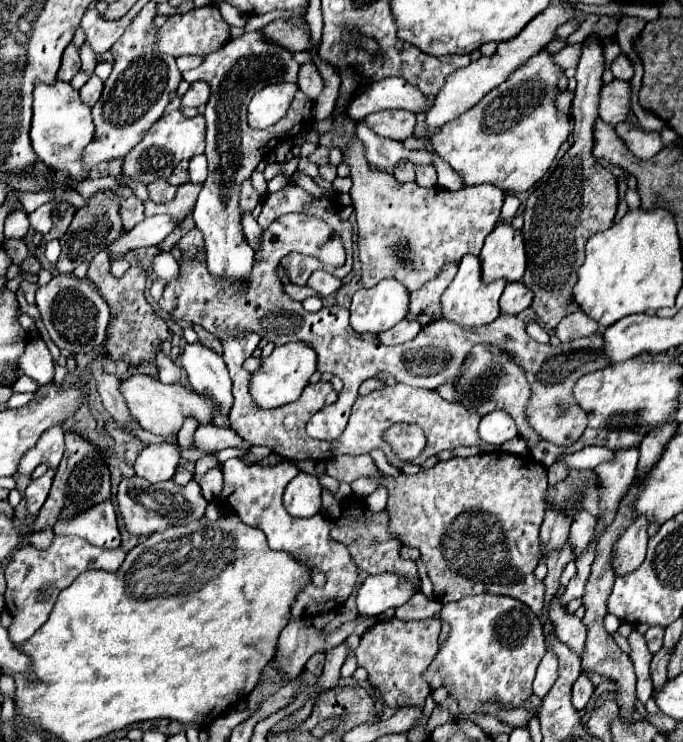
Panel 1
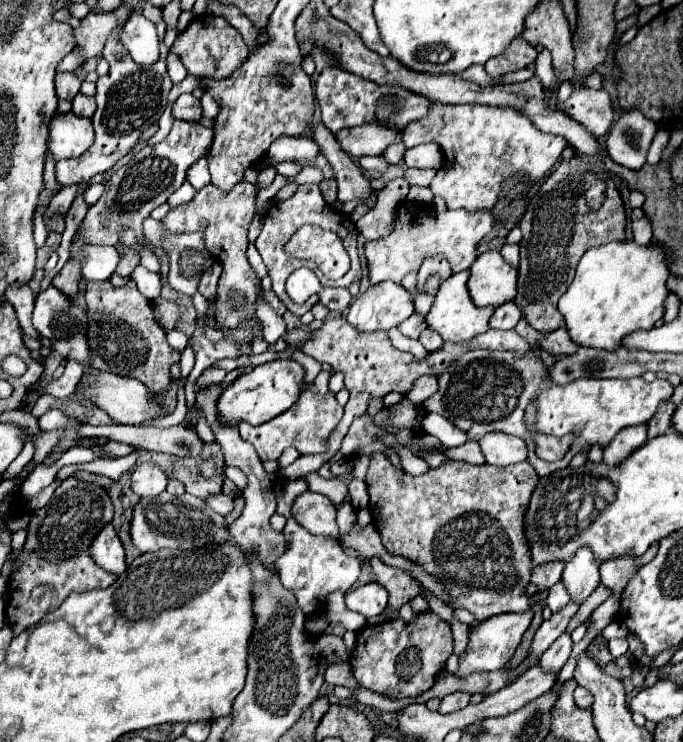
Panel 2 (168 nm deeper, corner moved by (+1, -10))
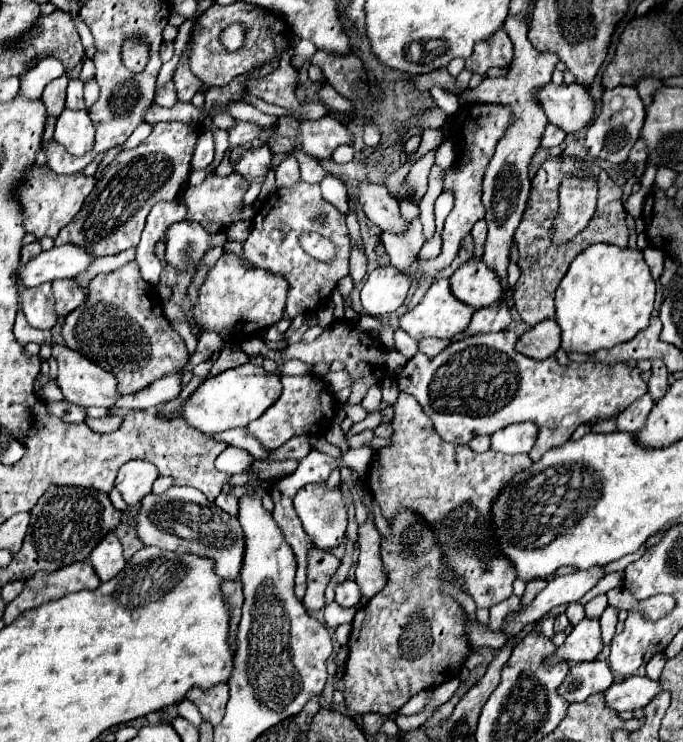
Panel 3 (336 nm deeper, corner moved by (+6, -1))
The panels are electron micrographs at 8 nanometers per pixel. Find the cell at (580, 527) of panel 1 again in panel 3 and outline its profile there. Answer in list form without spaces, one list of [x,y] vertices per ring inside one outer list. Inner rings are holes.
[[[570,602],[570,604],[566,606],[566,612],[564,612],[564,614],[568,616],[570,624],[574,626],[576,622],[580,622],[580,618],[584,618],[584,606],[582,606],[580,602]]]

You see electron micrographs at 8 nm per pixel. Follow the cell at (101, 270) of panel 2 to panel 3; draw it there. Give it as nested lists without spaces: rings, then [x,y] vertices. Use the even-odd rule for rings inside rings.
[[[74,244],[54,246],[48,252],[42,252],[32,262],[22,264],[18,276],[24,286],[38,286],[44,282],[52,282],[56,278],[76,278],[82,274],[96,258],[84,248]]]

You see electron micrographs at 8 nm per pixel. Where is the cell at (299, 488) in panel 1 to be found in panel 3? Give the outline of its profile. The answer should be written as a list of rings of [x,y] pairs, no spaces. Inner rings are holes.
[[[308,484],[296,494],[294,508],[316,548],[328,550],[344,544],[348,516],[338,488],[330,490],[326,484]]]

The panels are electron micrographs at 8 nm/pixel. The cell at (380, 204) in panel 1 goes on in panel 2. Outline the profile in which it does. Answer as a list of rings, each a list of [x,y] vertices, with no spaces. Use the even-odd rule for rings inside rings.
[[[403,203],[401,207],[395,209],[393,233],[383,239],[365,243],[371,285],[387,281],[387,279],[401,283],[401,279],[409,271],[421,267],[421,263],[427,255],[435,255],[435,253],[441,253],[449,259],[453,273],[469,269],[473,265],[473,261],[477,259],[477,243],[491,231],[493,223],[495,223],[495,219],[493,219],[493,213],[489,213],[489,211],[467,213],[467,211],[457,209],[457,211],[437,213],[433,207],[423,207],[423,205],[411,207],[411,203]]]

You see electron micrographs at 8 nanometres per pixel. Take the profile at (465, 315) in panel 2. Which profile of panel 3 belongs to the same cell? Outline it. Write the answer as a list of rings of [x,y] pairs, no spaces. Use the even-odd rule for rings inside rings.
[[[438,278],[430,286],[426,296],[420,300],[420,304],[400,318],[400,328],[406,330],[416,340],[430,338],[430,336],[434,336],[434,338],[452,338],[454,334],[464,332],[468,328],[468,322],[470,322],[472,314],[474,314],[474,308],[460,302],[460,300],[456,300],[456,296],[452,294],[450,280],[448,278]]]

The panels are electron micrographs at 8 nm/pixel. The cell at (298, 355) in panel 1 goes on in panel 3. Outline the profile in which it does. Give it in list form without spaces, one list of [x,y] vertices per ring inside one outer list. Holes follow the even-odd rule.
[[[246,362],[242,366],[230,368],[218,376],[212,376],[200,384],[200,388],[190,396],[184,408],[184,420],[204,434],[222,432],[236,426],[248,426],[266,408],[270,408],[282,394],[282,382],[278,374],[266,372],[264,366]]]

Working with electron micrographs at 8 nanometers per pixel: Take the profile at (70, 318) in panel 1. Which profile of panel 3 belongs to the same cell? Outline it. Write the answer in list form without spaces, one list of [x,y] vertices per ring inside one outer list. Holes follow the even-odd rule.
[[[40,284],[34,288],[26,288],[20,294],[20,306],[34,328],[52,330],[58,324],[58,316],[54,310],[54,296],[50,284]]]

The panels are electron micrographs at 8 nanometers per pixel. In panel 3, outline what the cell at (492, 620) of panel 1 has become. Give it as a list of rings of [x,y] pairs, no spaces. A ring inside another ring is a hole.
[[[590,568],[550,580],[548,586],[542,592],[538,592],[528,606],[522,606],[518,612],[506,616],[504,628],[500,632],[506,636],[516,636],[528,622],[538,622],[552,608],[580,600],[600,578],[602,568]]]

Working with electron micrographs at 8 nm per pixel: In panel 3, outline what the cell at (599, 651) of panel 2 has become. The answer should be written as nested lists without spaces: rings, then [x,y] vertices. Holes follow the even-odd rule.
[[[584,618],[580,624],[572,628],[566,642],[556,648],[552,656],[546,658],[546,666],[554,666],[556,662],[592,662],[602,652],[602,638],[600,638],[600,624],[598,620]]]

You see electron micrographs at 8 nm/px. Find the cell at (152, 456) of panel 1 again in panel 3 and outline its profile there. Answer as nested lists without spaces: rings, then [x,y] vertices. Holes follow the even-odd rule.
[[[130,460],[126,462],[116,478],[116,488],[120,490],[126,504],[140,502],[158,478],[158,468],[148,460]]]

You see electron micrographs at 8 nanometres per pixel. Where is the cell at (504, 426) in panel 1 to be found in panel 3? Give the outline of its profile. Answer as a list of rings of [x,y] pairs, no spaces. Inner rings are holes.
[[[524,422],[524,424],[512,424],[506,426],[500,432],[494,432],[490,436],[490,448],[494,452],[502,452],[502,454],[522,454],[522,452],[530,452],[534,442],[536,442],[536,426],[532,422]]]

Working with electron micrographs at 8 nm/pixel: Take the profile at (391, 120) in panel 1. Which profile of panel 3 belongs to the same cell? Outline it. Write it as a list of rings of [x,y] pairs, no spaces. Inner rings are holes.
[[[324,116],[320,120],[308,120],[300,124],[300,132],[294,140],[294,146],[302,148],[312,158],[328,158],[342,144],[352,144],[354,136],[334,116]]]

